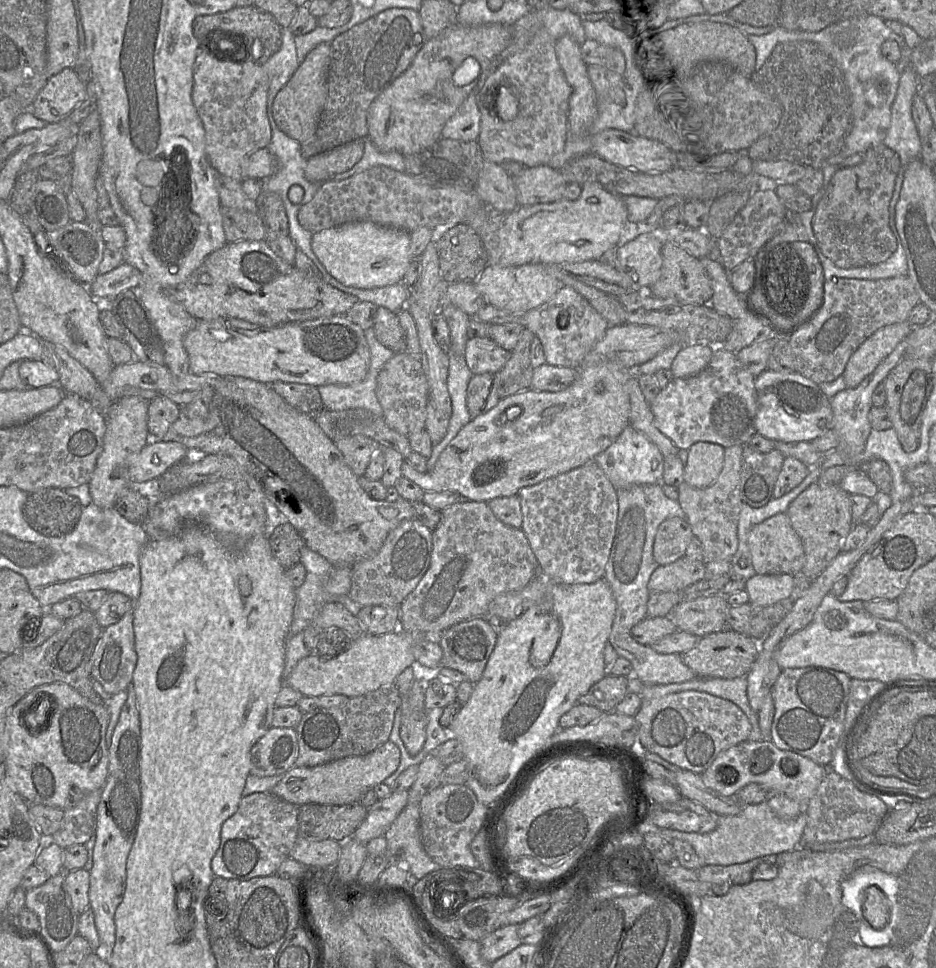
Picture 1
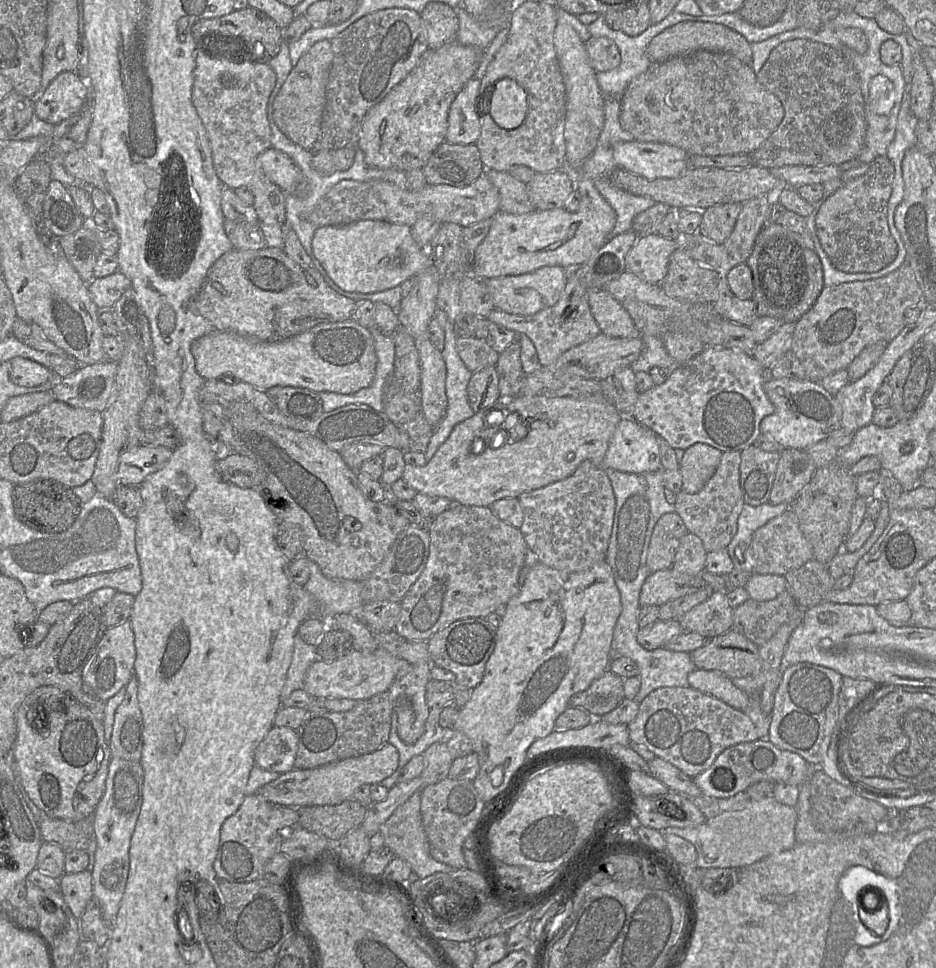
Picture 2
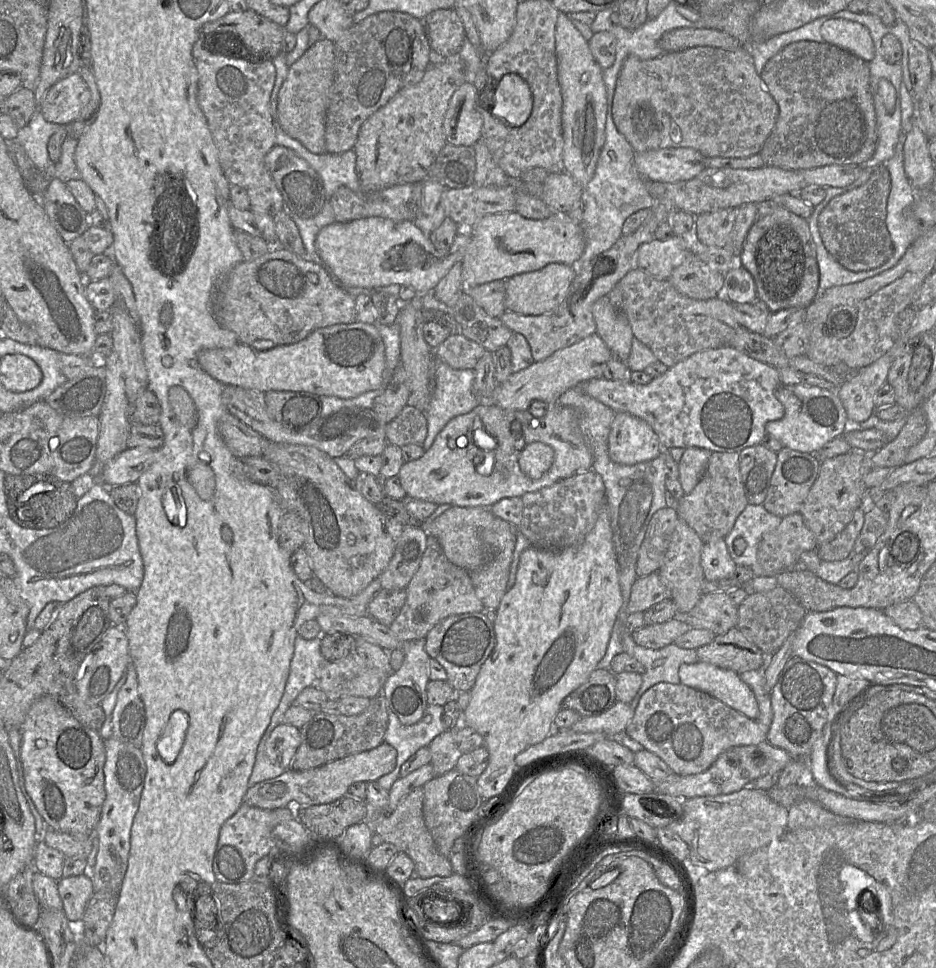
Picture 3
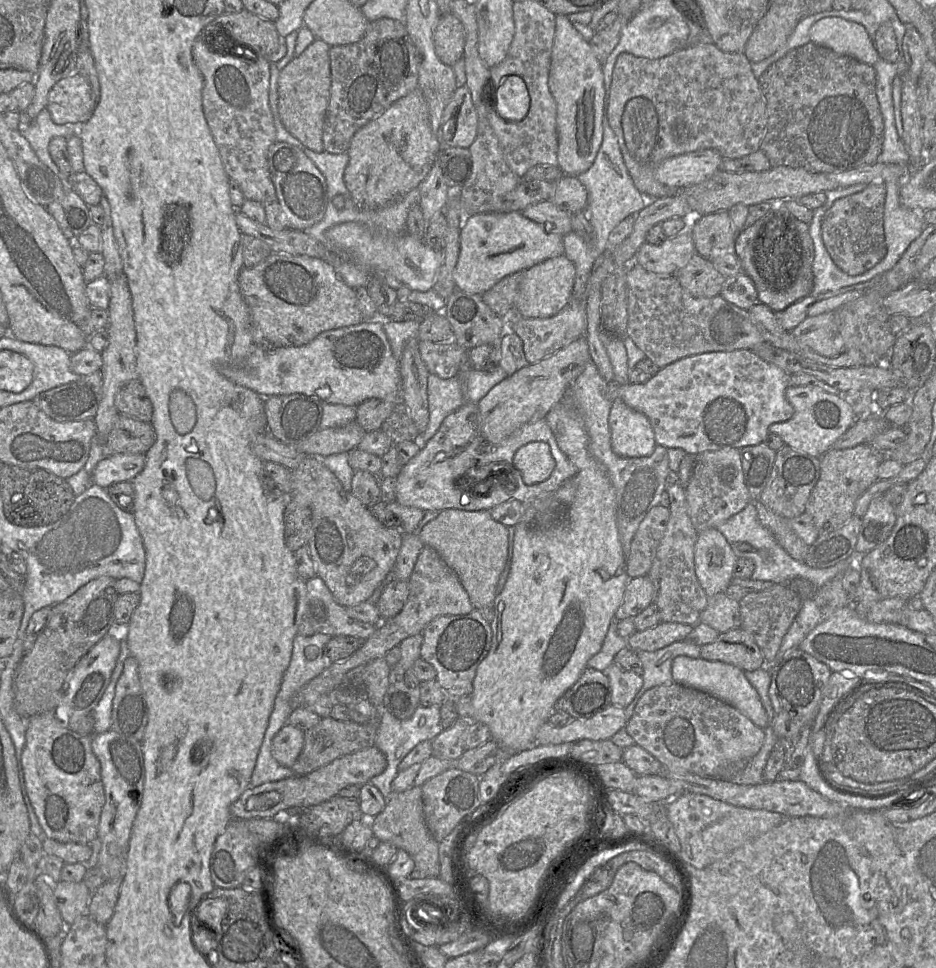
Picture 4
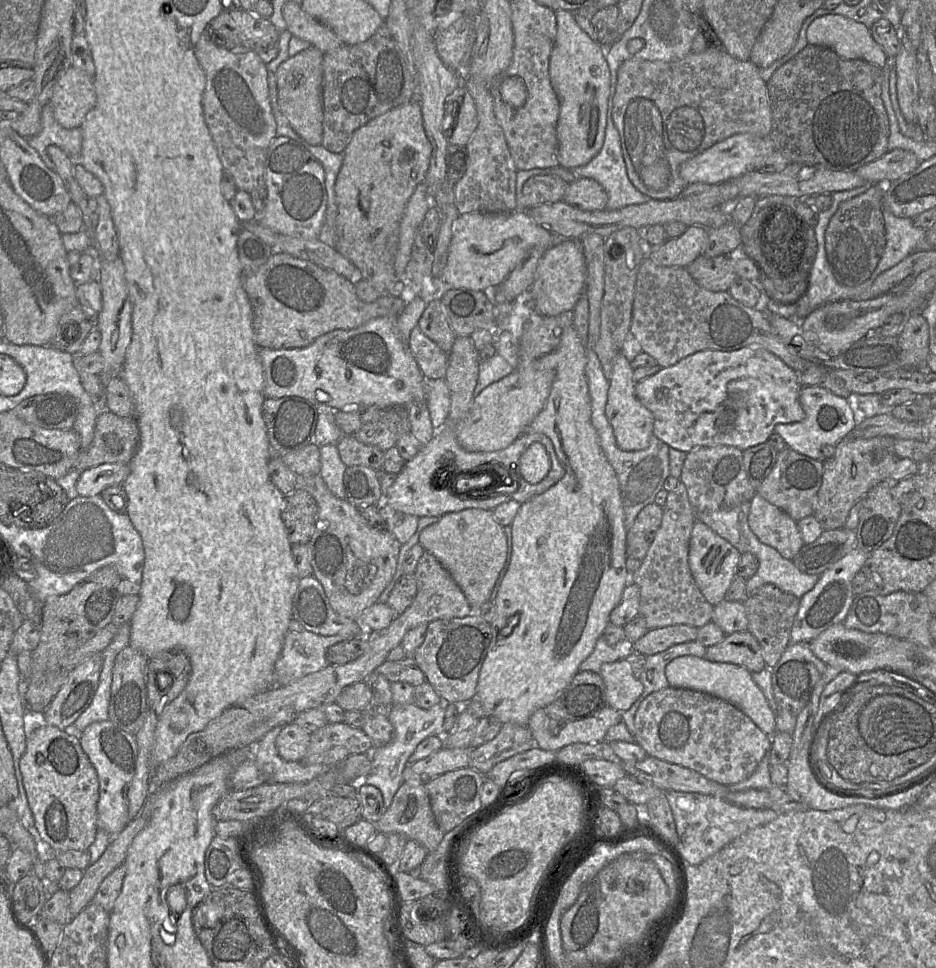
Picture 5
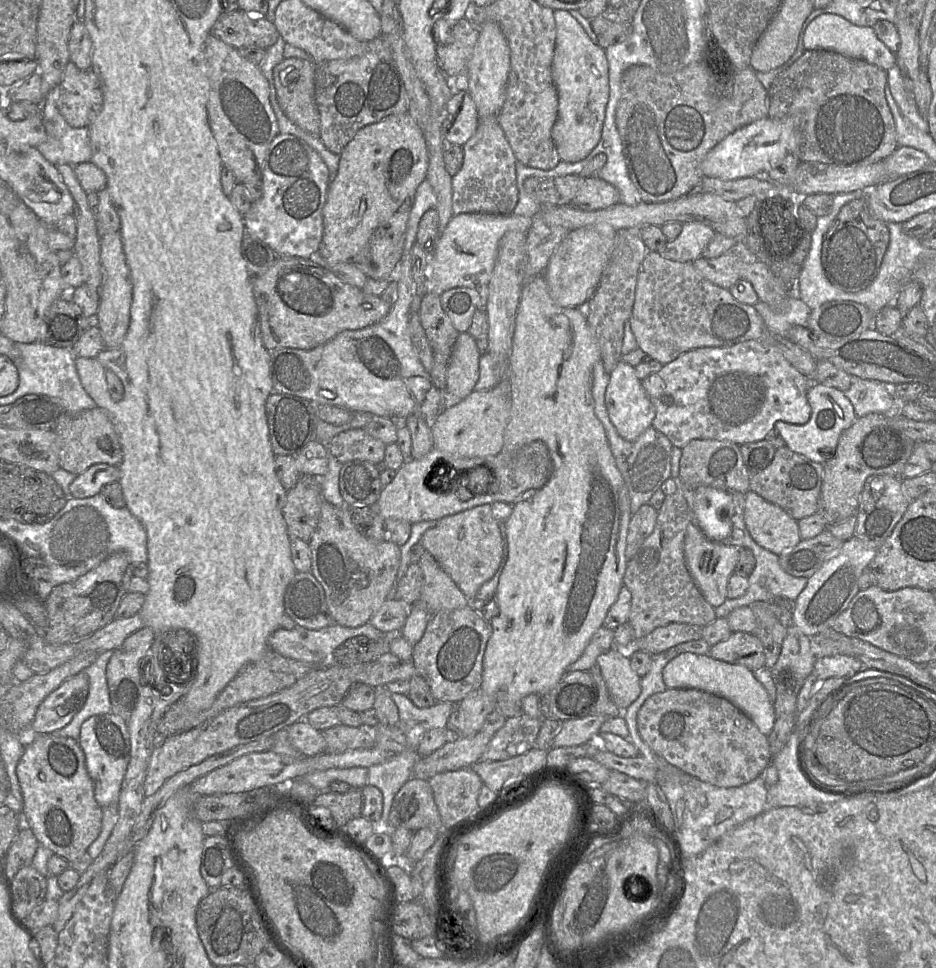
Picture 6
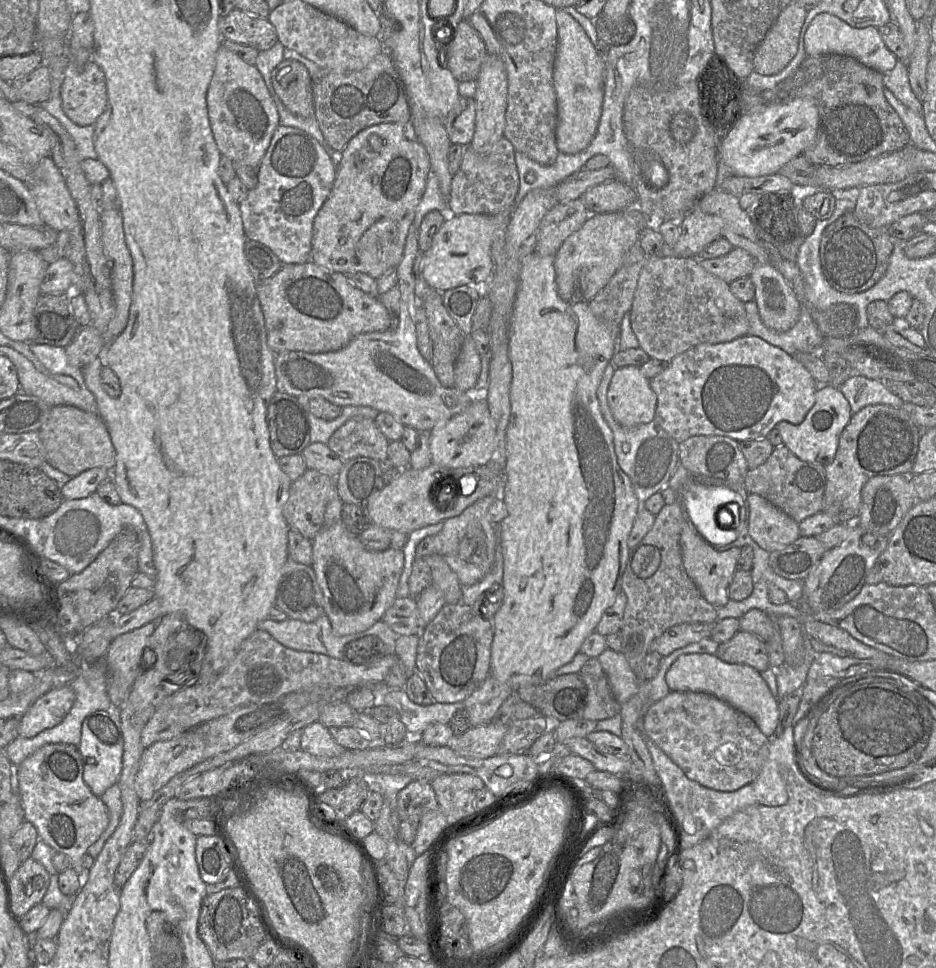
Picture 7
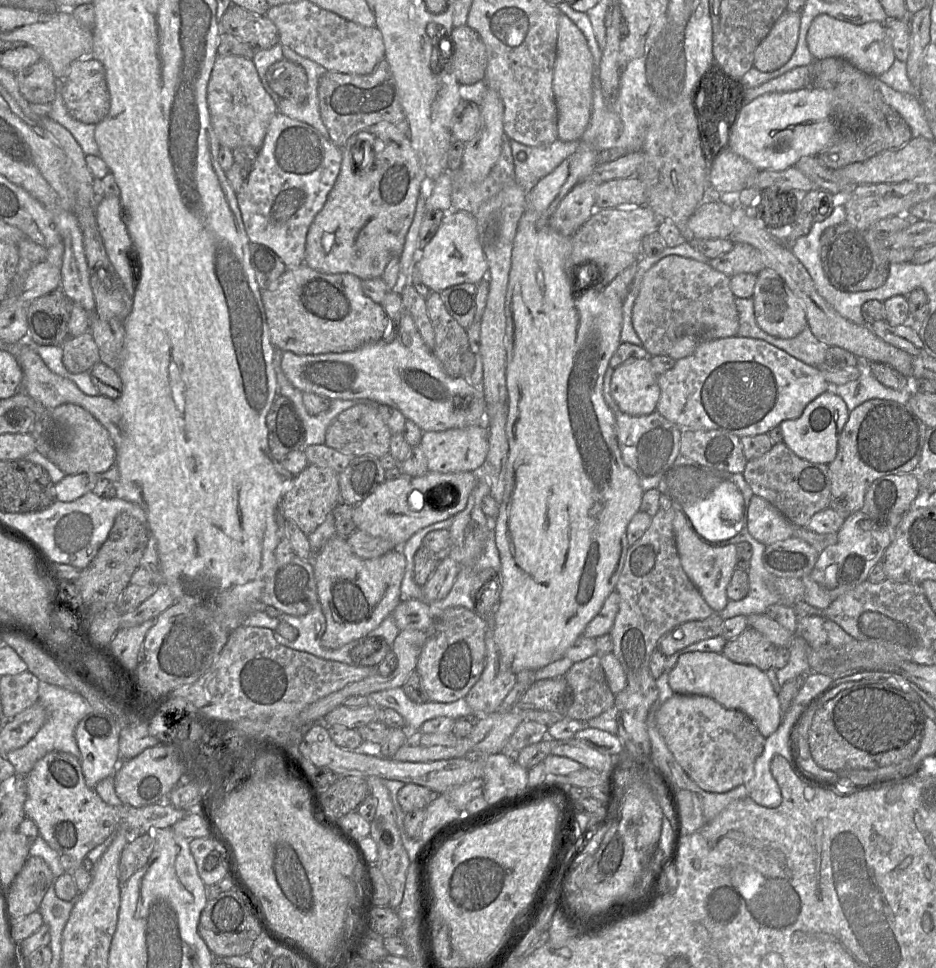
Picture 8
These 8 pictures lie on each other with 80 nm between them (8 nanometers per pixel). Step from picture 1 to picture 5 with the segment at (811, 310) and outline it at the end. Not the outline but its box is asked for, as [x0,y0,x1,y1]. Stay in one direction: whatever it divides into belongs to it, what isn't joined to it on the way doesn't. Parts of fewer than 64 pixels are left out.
[739,195,817,304]

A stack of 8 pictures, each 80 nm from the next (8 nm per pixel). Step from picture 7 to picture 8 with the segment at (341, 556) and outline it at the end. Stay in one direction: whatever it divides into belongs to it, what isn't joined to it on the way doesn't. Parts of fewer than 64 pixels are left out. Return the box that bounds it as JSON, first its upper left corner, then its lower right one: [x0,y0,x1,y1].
[312,535,406,649]

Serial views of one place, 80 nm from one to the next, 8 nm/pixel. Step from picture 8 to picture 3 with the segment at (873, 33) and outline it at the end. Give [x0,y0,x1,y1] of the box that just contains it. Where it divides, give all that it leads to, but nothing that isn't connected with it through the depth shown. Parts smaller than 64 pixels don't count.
[820,19,875,62]

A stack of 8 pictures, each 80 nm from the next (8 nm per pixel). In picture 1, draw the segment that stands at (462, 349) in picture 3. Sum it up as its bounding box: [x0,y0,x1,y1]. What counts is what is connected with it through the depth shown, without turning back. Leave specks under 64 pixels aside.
[464,337,511,375]

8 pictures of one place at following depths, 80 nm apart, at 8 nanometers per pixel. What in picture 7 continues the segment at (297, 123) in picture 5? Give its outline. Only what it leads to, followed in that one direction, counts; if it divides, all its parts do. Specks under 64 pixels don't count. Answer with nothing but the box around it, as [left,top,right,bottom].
[271,59,315,118]

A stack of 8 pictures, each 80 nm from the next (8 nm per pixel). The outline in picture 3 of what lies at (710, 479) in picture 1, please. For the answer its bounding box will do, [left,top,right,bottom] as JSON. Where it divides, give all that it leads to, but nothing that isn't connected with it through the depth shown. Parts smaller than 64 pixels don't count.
[678,447,711,494]

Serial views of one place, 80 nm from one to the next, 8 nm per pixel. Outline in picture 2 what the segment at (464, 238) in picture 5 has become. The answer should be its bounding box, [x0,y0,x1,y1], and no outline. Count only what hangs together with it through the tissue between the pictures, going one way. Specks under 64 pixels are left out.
[471,178,616,280]

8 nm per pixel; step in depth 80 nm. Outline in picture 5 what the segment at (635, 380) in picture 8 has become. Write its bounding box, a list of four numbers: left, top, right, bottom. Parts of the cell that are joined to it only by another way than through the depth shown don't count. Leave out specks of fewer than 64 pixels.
[605,353,654,451]

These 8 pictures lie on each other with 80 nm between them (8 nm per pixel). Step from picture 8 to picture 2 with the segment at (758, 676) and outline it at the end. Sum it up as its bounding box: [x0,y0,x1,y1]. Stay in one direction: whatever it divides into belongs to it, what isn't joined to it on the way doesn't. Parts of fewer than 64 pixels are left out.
[688,669,749,711]

